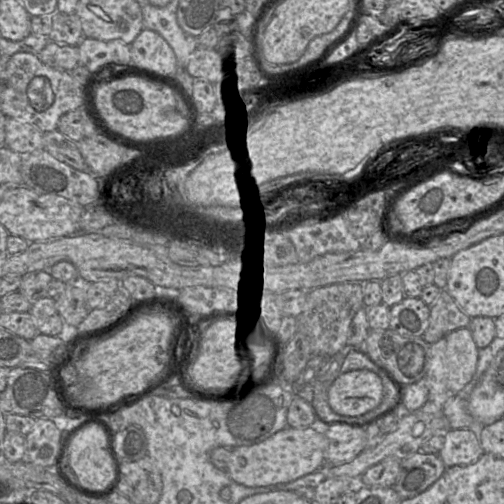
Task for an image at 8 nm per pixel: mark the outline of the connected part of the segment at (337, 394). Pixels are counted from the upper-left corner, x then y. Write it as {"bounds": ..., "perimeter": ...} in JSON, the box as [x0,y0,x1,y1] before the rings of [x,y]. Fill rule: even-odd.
{"bounds":[328,370,384,416],"perimeter":[[[369,370],[340,374],[328,390],[332,410],[342,416],[360,416],[373,410],[384,394],[381,377]]]}

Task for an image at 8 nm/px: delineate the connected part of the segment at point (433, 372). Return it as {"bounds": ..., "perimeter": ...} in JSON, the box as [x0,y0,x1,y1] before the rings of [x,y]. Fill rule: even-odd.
{"bounds":[417,327,479,415],"perimeter":[[[462,327],[451,331],[443,338],[430,344],[430,362],[424,377],[428,387],[428,399],[417,412],[429,415],[440,415],[444,404],[461,391],[473,378],[479,356],[469,327]]]}

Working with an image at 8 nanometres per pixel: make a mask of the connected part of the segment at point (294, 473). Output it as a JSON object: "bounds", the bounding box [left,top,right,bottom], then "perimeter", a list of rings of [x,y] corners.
{"bounds":[224,426,329,487],"perimeter":[[[324,426],[286,427],[260,443],[233,447],[224,471],[233,481],[247,487],[286,484],[313,473],[325,465],[325,451],[329,446],[321,427]]]}

